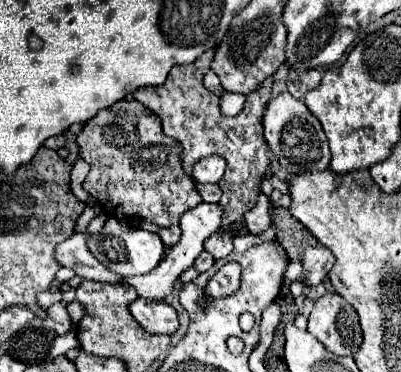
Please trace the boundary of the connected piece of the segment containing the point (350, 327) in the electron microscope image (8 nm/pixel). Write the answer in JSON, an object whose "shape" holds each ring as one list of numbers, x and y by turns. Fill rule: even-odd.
{"shape":[[326,292,316,300,308,318,308,332,340,356,352,356,362,340,356,310,338,292]]}

